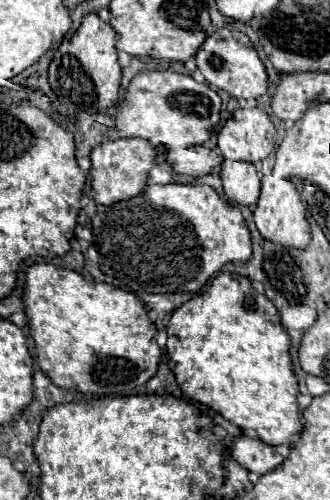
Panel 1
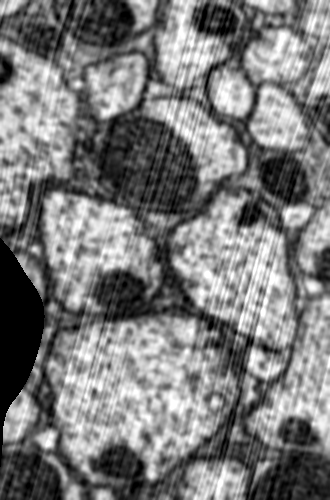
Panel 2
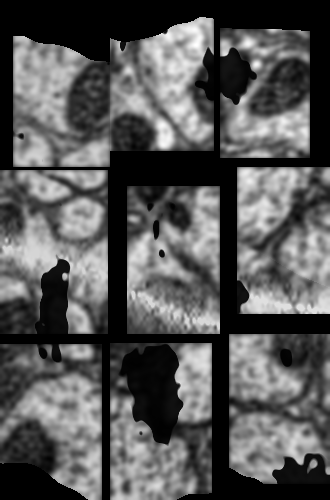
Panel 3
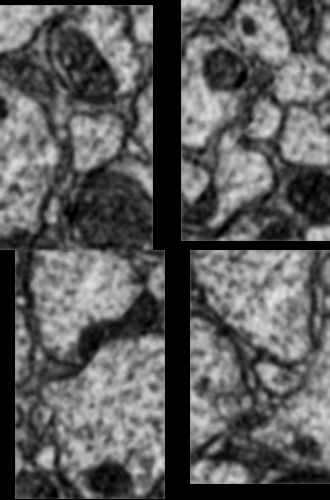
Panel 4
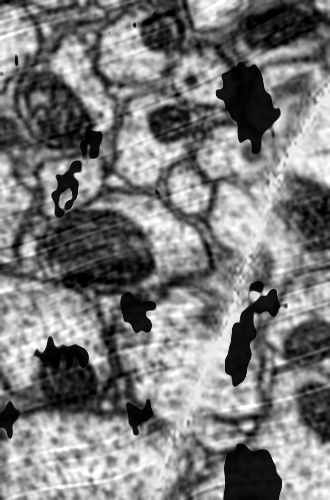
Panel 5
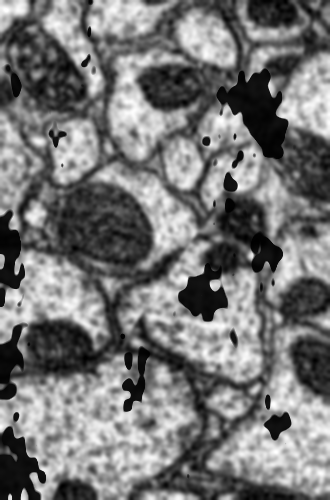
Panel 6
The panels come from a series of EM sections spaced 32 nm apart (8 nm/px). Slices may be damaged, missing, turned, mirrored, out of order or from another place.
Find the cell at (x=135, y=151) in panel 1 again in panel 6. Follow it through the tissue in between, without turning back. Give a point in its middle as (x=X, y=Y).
(x=75, y=148)

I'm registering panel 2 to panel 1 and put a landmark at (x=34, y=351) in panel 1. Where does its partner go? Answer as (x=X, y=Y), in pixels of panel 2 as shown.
(x=51, y=281)

